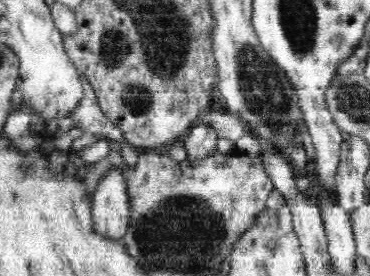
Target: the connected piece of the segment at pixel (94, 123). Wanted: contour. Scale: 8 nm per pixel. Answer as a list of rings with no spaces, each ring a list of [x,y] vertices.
[[[80,75],[80,77],[81,86],[83,87],[83,99],[81,99],[81,109],[77,109],[77,113],[73,113],[73,117],[71,117],[75,127],[92,135],[101,134],[107,140],[122,140],[122,131],[119,131],[105,117],[101,107],[97,105],[97,97],[87,78],[84,75]]]

